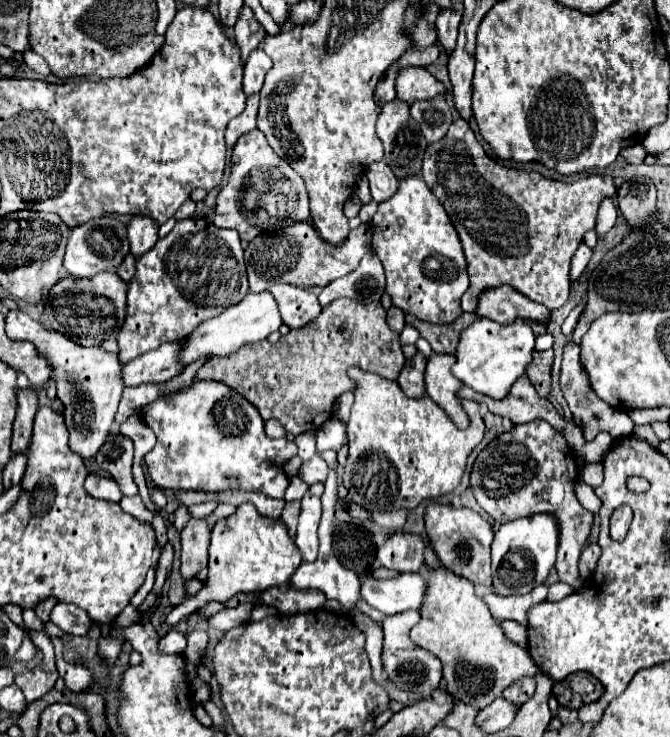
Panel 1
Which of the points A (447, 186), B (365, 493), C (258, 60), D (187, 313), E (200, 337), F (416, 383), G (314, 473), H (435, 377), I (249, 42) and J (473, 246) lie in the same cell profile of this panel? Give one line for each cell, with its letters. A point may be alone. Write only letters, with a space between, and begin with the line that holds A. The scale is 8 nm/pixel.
A J
B
C
D
E
F
G
H
I

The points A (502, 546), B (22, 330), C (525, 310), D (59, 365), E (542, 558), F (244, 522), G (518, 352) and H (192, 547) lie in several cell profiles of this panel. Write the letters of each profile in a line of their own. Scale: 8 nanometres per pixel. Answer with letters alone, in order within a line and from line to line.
A E
B D
C
F
G
H

